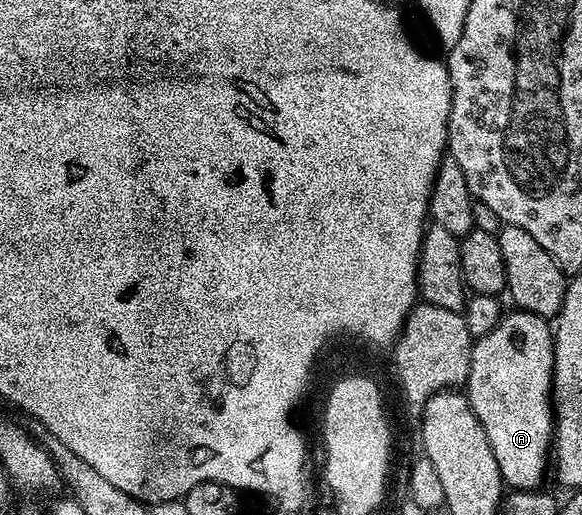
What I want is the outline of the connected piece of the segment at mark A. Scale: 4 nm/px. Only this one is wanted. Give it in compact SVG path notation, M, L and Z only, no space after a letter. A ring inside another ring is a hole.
M516 308L505 313L500 323L486 336L475 339L472 343L470 376L466 383L468 403L472 406L474 416L490 440L490 452L498 460L498 472L504 477L505 487L513 491L535 490L541 484L544 473L550 470L550 449L554 436L554 415L552 412L552 369L554 360L554 330L549 319L534 312Z

